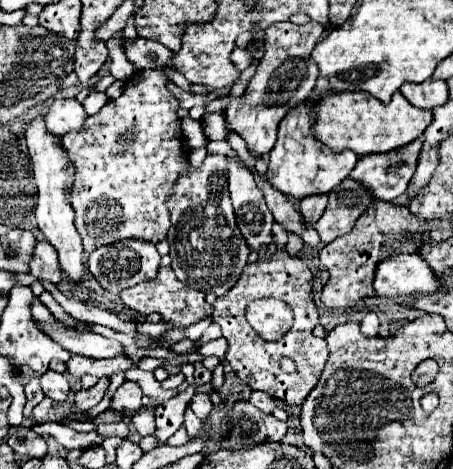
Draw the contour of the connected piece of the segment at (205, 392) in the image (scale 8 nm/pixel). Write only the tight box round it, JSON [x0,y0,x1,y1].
[190,381,213,420]

